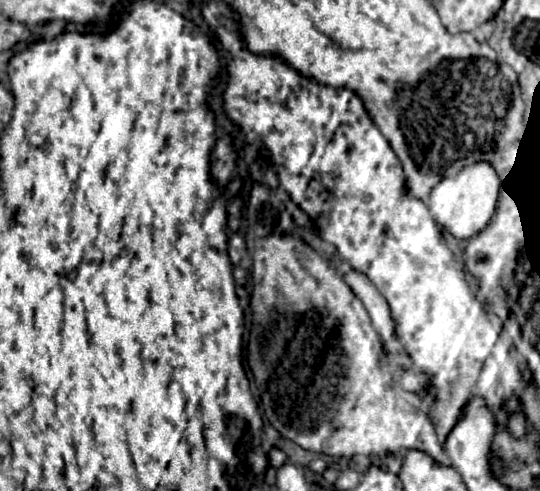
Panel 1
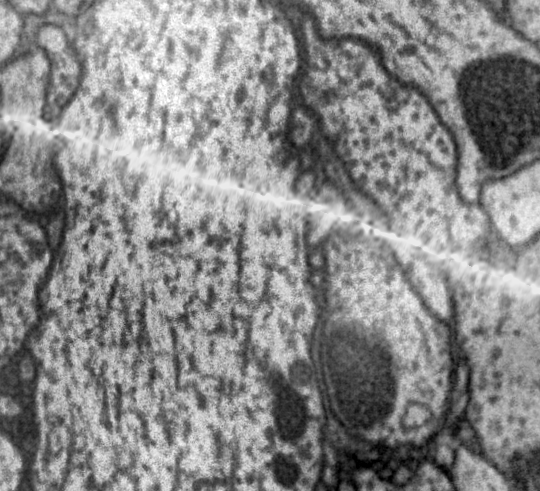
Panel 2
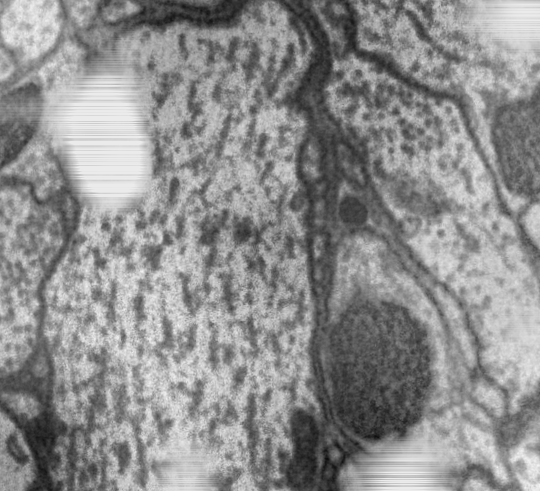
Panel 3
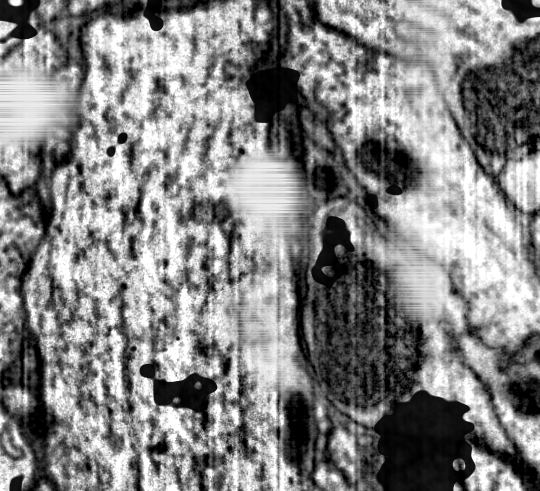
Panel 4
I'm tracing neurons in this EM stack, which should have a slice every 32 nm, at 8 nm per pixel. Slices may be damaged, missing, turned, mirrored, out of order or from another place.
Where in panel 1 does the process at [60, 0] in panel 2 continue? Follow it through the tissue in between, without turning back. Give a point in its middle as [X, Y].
[3, 35]

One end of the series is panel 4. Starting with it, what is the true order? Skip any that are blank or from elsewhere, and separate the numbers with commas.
4, 3, 1, 2

